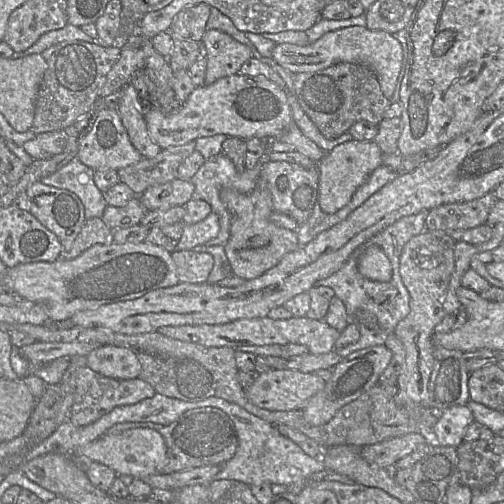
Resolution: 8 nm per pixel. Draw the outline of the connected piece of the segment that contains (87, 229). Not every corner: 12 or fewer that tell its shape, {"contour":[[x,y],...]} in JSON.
{"contour":[[102,218],[84,222],[71,249],[71,260],[93,245],[112,244],[113,230]]}

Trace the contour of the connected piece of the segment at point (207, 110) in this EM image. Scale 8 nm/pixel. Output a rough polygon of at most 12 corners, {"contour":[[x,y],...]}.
{"contour":[[263,75],[198,86],[174,111],[145,107],[163,150],[224,134],[267,137],[320,162],[288,93]]}

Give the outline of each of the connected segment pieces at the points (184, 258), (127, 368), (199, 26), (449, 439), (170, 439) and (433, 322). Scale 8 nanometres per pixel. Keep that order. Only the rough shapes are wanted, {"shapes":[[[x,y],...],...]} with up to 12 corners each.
{"shapes":[[[174,250],[180,282],[207,282],[212,255]],[[99,345],[86,359],[102,376],[139,377],[141,363],[128,348]],[[212,6],[181,10],[170,26],[174,38],[201,42]],[[467,405],[444,409],[432,441],[458,447],[473,421]],[[217,407],[186,411],[169,425],[125,422],[105,434],[134,428],[159,432],[171,474],[223,465],[238,436]],[[425,229],[402,250],[410,312],[394,330],[406,351],[394,396],[428,406],[434,328],[456,241]]]}

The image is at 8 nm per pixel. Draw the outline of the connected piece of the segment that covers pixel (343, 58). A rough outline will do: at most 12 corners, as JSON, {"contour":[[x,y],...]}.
{"contour":[[352,26],[306,46],[276,44],[271,58],[292,73],[343,62],[374,71],[394,95],[401,43],[386,31]]}

